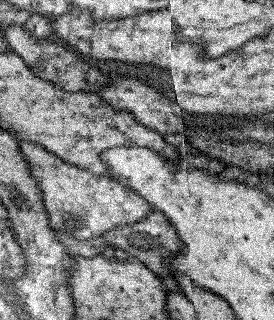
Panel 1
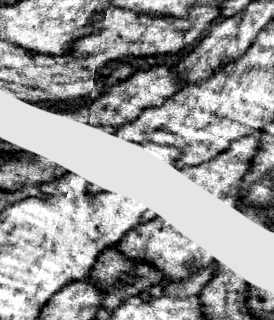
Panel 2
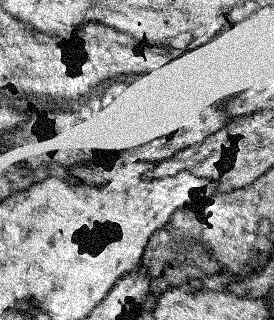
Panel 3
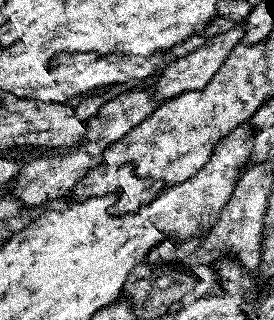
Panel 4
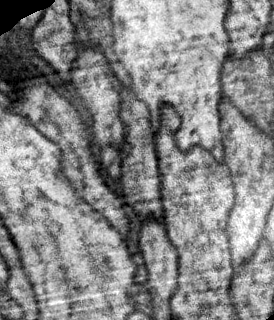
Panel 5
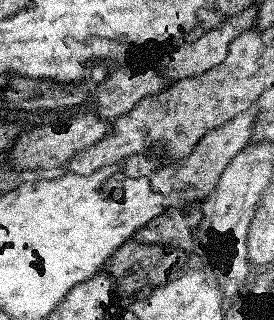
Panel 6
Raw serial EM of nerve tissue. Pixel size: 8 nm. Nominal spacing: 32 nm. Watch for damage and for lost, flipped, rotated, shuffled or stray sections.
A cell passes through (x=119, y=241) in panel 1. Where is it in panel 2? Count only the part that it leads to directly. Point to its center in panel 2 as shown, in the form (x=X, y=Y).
(x=118, y=276)

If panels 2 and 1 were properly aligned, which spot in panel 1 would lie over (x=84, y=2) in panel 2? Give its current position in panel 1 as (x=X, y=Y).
(x=183, y=11)

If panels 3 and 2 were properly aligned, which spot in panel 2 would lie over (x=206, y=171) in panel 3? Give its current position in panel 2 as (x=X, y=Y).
(x=170, y=141)

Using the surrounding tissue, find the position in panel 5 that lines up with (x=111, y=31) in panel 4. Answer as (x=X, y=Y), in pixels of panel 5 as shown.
(x=74, y=225)

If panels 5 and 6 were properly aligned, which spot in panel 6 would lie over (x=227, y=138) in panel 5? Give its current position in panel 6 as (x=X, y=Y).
(x=162, y=220)

